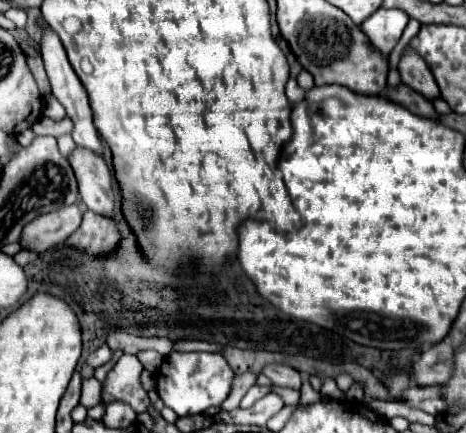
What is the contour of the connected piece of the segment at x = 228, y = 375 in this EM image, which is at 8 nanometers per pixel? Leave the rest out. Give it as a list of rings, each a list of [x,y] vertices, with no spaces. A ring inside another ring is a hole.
[[[171,353],[157,371],[157,393],[179,417],[195,415],[221,405],[229,397],[233,377],[235,373],[221,353]]]

